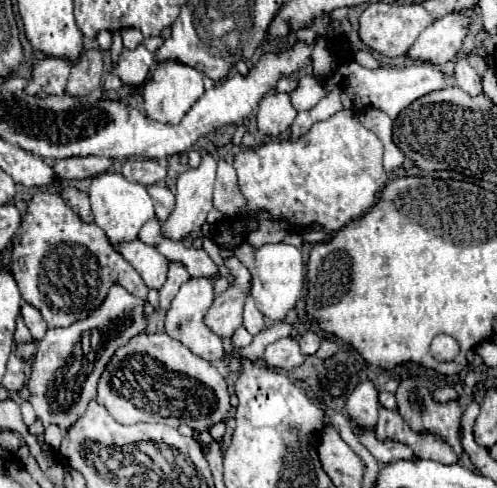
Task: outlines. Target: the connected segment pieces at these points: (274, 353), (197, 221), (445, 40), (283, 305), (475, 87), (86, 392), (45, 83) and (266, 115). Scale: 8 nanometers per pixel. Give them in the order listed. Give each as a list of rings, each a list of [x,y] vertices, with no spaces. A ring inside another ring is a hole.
[[[283,337],[283,339],[267,345],[263,359],[271,367],[291,371],[305,361],[305,355],[299,351],[299,343],[293,337]]]
[[[205,155],[201,165],[189,169],[177,179],[177,207],[165,221],[165,233],[169,237],[185,237],[205,223],[207,213],[213,209],[213,183],[217,171],[217,157]]]
[[[469,11],[447,13],[417,37],[407,55],[415,61],[433,61],[435,65],[453,61],[465,37],[471,33],[471,25],[473,19]]]
[[[247,241],[235,249],[235,255],[241,263],[251,271],[251,295],[255,299],[257,309],[271,321],[283,321],[285,315],[295,309],[297,301],[303,297],[303,259],[301,249],[285,243],[263,245],[261,249],[253,249]]]
[[[457,57],[455,61],[455,85],[459,85],[469,95],[481,95],[481,77],[471,67],[471,63],[465,57]]]
[[[113,285],[109,297],[101,303],[101,309],[93,311],[85,321],[75,321],[69,329],[47,331],[37,343],[31,377],[27,381],[29,403],[43,427],[55,423],[61,431],[67,431],[83,417],[89,401],[97,397],[97,381],[109,357],[131,337],[139,335],[145,329],[145,323],[143,301],[125,293],[119,285]]]
[[[45,57],[39,61],[39,65],[33,69],[33,77],[29,81],[29,93],[63,93],[69,73],[71,73],[71,61],[67,59],[55,59]]]
[[[273,93],[259,103],[257,127],[263,135],[279,137],[289,131],[295,117],[297,117],[297,111],[291,103],[289,93]]]

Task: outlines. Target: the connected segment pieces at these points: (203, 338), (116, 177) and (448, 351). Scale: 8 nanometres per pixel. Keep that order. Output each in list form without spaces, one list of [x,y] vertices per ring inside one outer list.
[[[189,279],[185,285],[181,285],[177,297],[171,303],[171,309],[165,315],[165,333],[177,341],[181,341],[185,347],[189,347],[191,353],[199,355],[201,359],[207,361],[217,361],[221,359],[223,353],[223,345],[221,339],[205,325],[205,315],[213,303],[213,281],[211,279]]]
[[[105,171],[97,177],[93,177],[93,181],[89,185],[89,197],[91,197],[91,209],[95,213],[95,223],[107,233],[111,245],[137,239],[141,225],[155,217],[153,201],[147,193],[145,185],[127,181],[121,173],[115,173],[115,171]]]
[[[437,335],[431,343],[431,349],[433,349],[433,357],[437,361],[453,361],[453,357],[457,357],[457,353],[459,353],[457,341],[449,335]]]

